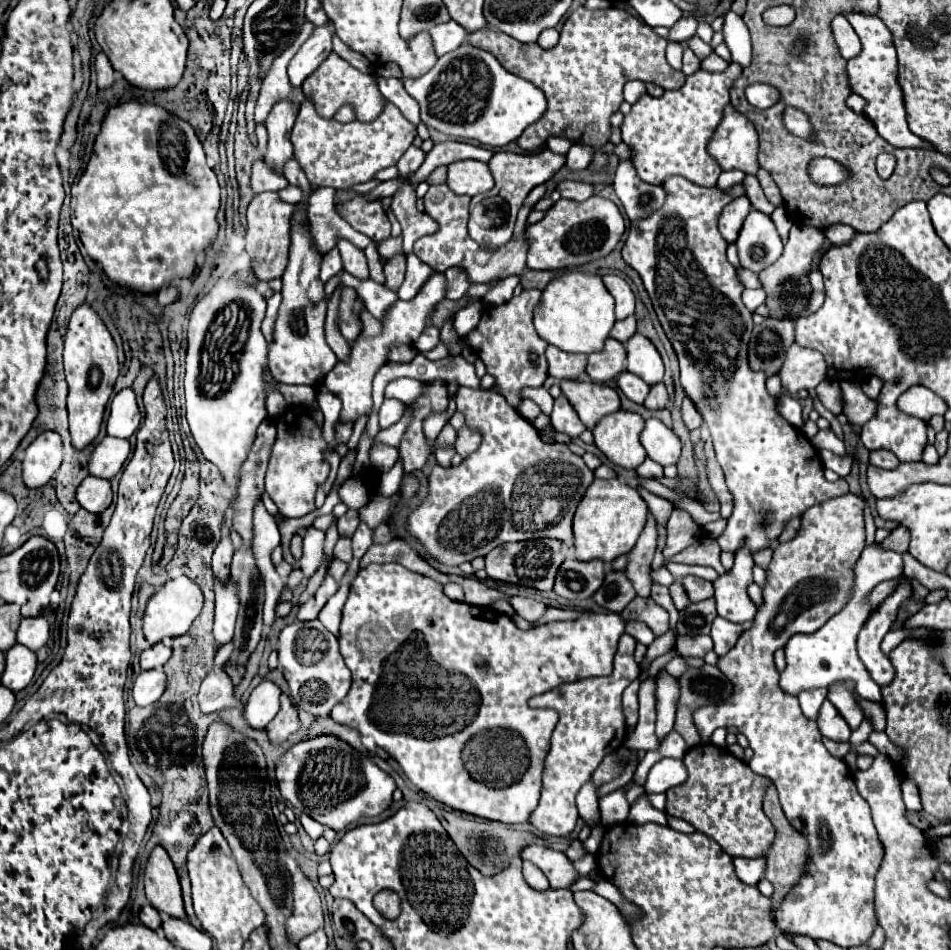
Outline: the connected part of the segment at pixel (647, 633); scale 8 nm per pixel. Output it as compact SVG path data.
M628 621L626 623L626 633L632 635L634 639L640 639L644 645L650 645L654 641L652 629L646 623L642 623L642 621Z

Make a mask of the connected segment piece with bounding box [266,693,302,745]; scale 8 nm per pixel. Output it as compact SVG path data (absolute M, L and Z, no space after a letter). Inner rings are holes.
M282 693L282 697L280 697L280 711L272 719L272 723L266 725L266 733L268 733L270 743L272 745L284 743L290 735L294 735L300 729L300 725L302 723L300 723L300 717L298 717L296 707L292 705L290 697Z

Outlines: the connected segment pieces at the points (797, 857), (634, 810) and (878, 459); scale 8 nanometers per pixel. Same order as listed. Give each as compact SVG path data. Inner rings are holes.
M768 787L766 795L764 795L764 813L768 815L768 819L772 821L772 825L776 827L776 843L772 845L772 849L766 853L766 861L768 861L768 869L766 869L766 879L774 885L774 895L772 895L772 903L774 907L782 905L782 897L786 897L790 893L790 887L798 885L798 879L802 879L802 875L806 873L806 859L808 859L808 843L806 843L806 835L802 835L800 831L796 831L790 821L786 819L780 801L778 801L778 793L776 787Z
M646 793L640 795L638 799L630 806L628 821L635 825L643 825L646 823L660 823L666 825L666 815L664 811L658 811L650 805L650 801L646 799Z
M872 451L870 453L870 463L876 465L876 467L882 467L882 469L894 469L900 465L898 457L890 451Z

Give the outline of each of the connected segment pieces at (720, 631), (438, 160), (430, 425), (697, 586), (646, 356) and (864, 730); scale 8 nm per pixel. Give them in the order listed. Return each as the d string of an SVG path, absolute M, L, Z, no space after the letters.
M716 617L712 623L712 633L710 633L714 639L714 653L718 657L726 655L734 647L734 643L742 635L742 631L746 631L750 627L752 627L752 623L730 623L722 617Z
M460 141L438 143L426 155L422 167L418 171L414 171L414 175L410 175L410 185L418 185L418 183L426 181L426 177L440 165L450 165L450 163L462 161L462 159L478 159L478 161L488 163L490 157L492 157L490 149L476 147L476 145L470 145L470 143L460 143Z
M450 401L450 405L448 405L448 411L446 413L438 413L438 415L430 415L426 421L424 421L424 433L426 433L426 437L428 437L428 441L430 441L430 445L434 445L434 439L438 437L438 433L442 431L442 427L444 427L444 423L452 417L452 413L454 413L456 409L454 409L454 401Z
M686 575L686 577L682 579L682 585L684 585L684 589L686 589L686 593L688 593L688 597L690 597L692 603L704 601L704 599L708 599L708 597L714 595L712 583L706 581L706 579L694 577L694 575Z
M640 333L632 335L626 343L626 353L628 353L626 369L630 373L642 377L648 385L660 383L664 379L662 357L648 337L644 337Z
M862 721L862 725L852 733L852 737L850 737L850 745L852 747L858 747L860 743L864 743L864 741L868 741L868 735L870 735L870 731L872 731L872 725L870 725L870 721Z

